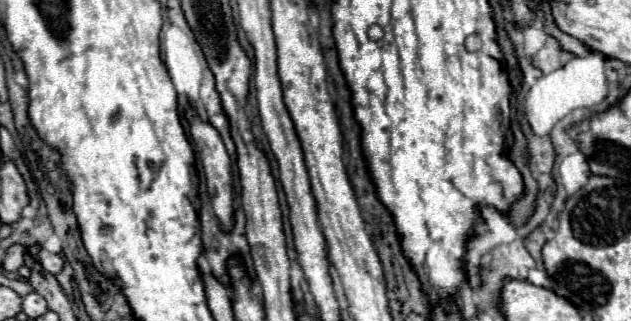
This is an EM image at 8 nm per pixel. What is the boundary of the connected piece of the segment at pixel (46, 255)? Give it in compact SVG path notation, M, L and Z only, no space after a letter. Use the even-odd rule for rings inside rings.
M44 248L38 252L38 258L40 258L42 268L44 268L46 272L50 272L50 274L58 274L58 272L62 270L62 266L64 266L64 260L62 260L62 256L60 256L60 254L46 252Z

